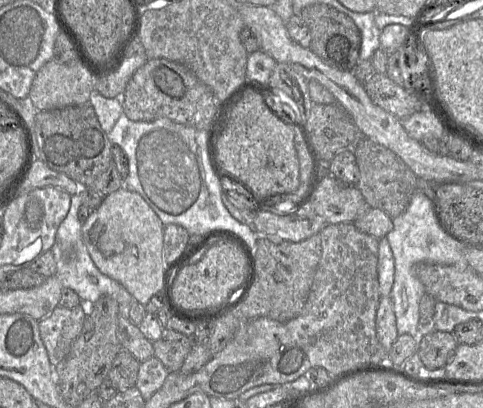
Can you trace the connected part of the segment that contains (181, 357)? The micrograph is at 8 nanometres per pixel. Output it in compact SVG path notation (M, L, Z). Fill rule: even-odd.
M163 328L161 337L153 342L154 357L169 373L180 371L183 362L194 345L192 337Z

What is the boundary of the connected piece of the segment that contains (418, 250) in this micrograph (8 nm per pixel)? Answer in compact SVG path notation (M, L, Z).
M421 190L415 191L406 211L393 218L393 229L386 238L394 256L395 275L389 296L393 302L398 335L409 334L419 338L420 301L425 289L416 275L416 266L420 263L467 266L464 249L442 223L434 201Z

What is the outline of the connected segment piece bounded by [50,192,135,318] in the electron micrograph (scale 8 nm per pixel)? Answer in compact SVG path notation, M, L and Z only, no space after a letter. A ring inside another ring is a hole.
M78 192L72 195L69 211L58 227L55 243L50 250L56 263L54 276L61 281L64 288L72 289L87 306L94 304L102 296L114 298L119 305L119 317L127 318L129 308L135 300L121 284L102 274L92 261L83 243L82 224L78 219L81 204L81 194Z

